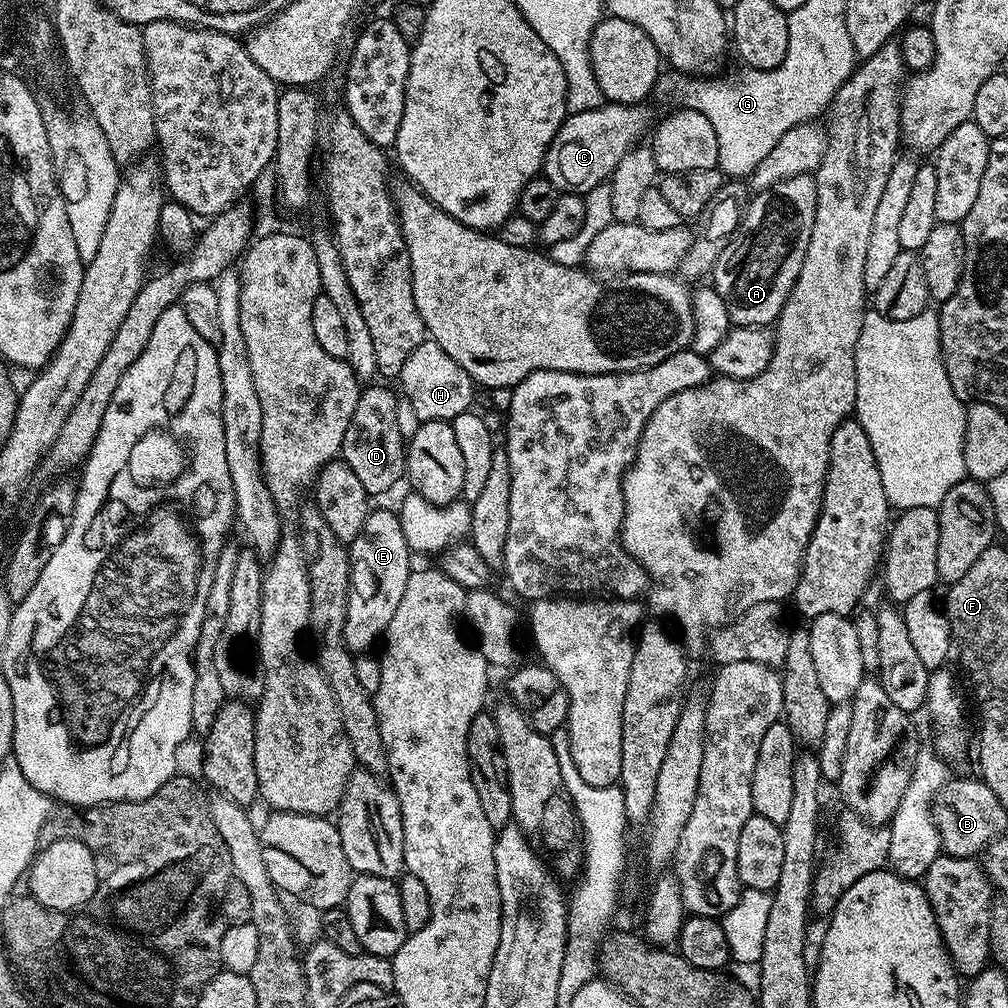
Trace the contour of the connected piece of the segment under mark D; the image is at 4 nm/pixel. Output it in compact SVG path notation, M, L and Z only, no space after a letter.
M380 382L361 391L358 406L354 406L350 426L346 426L346 438L342 438L340 447L340 456L344 463L350 466L350 470L354 470L355 476L372 498L376 498L379 492L390 491L406 476L406 436L405 433L400 433L400 412L396 409L397 393L393 392L383 388Z

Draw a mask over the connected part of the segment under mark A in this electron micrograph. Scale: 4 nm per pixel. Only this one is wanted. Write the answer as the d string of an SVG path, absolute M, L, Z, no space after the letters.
M811 175L779 180L747 201L736 232L718 254L710 273L711 287L726 304L733 325L742 328L775 325L798 278L802 258L806 258L815 213L816 181Z

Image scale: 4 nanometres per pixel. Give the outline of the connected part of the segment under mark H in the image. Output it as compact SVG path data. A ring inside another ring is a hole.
M431 338L424 339L418 350L414 350L410 358L406 358L398 383L401 388L399 391L402 396L404 391L413 414L417 416L415 419L420 422L426 420L451 422L458 417L458 414L469 411L473 407L474 385L470 374L466 374L466 370L462 370L462 366L458 366L458 362L454 362L454 358L450 358L450 354L446 354L446 350L442 350L442 346L438 346L438 342L434 342Z

